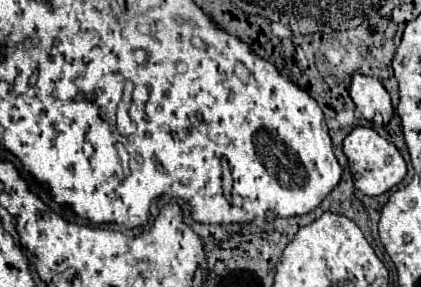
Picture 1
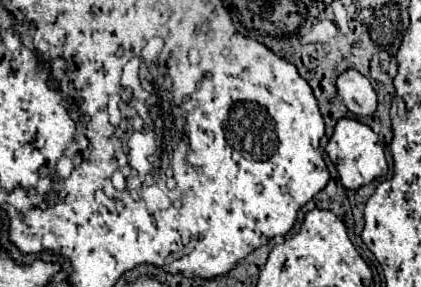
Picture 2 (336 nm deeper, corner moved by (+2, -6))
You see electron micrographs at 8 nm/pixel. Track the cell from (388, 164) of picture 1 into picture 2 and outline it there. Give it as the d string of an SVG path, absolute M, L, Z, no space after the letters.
M349 118L339 120L333 136L329 138L325 146L325 152L331 158L331 162L337 166L339 178L345 190L357 190L365 184L371 184L375 178L387 174L387 160L385 160L383 144L379 142L377 134L369 126L357 120L349 120Z

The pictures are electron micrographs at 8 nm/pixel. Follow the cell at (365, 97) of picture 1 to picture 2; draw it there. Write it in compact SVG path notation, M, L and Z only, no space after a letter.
M347 70L337 78L337 92L355 116L371 116L377 110L377 94L371 82L357 70Z

